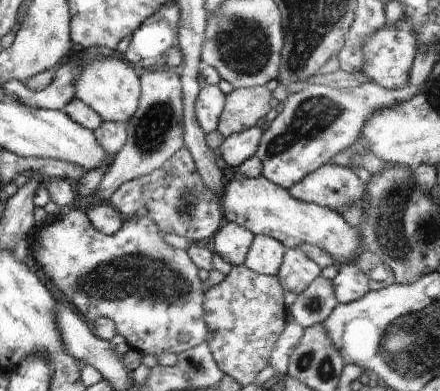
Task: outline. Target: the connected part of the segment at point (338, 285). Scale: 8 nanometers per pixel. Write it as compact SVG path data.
M342 264L337 267L338 273L331 282L339 303L347 304L359 300L368 293L368 276L356 264Z

